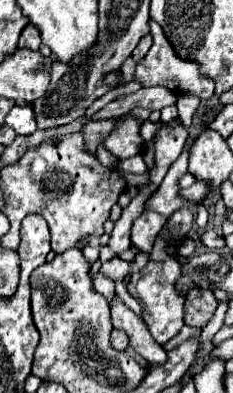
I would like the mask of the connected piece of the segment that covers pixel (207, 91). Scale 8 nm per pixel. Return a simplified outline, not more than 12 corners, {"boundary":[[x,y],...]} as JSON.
{"boundary":[[150,21],[152,47],[134,79],[200,99],[214,95],[196,63],[178,59]]}

